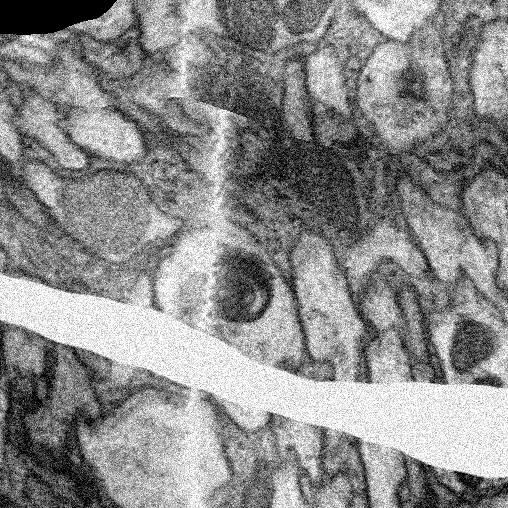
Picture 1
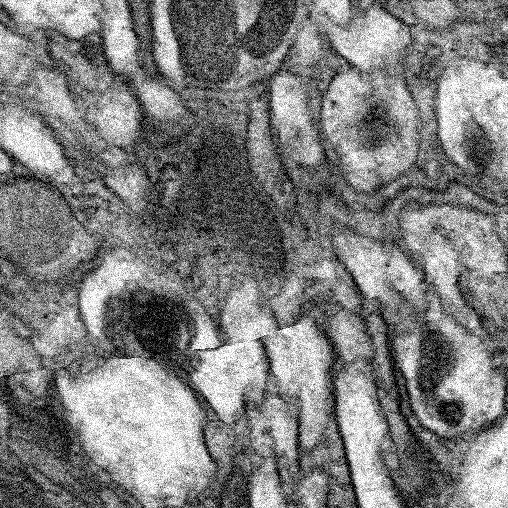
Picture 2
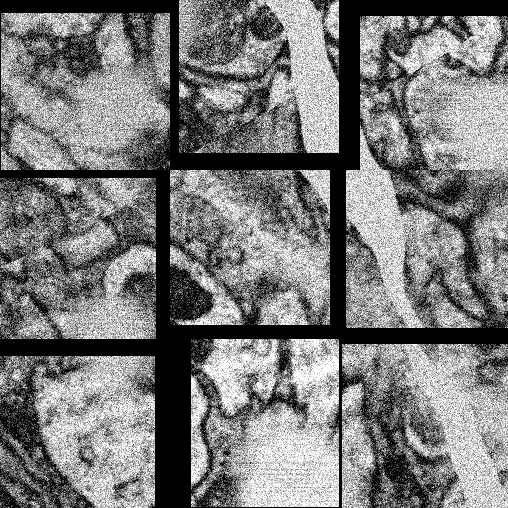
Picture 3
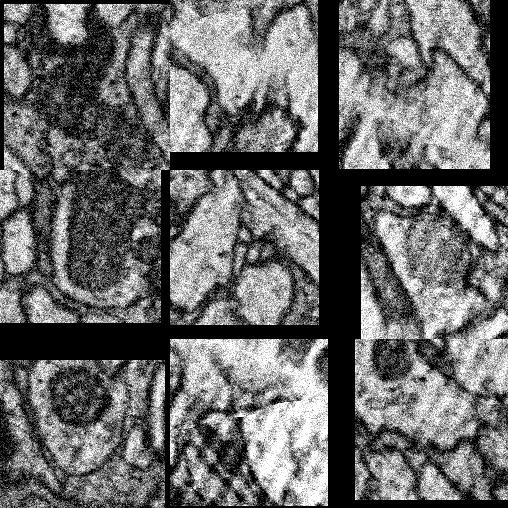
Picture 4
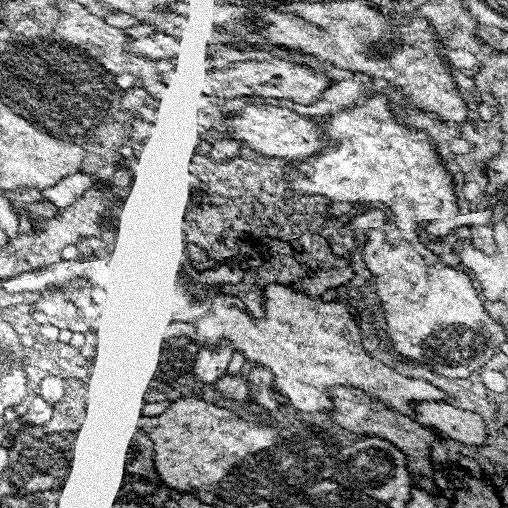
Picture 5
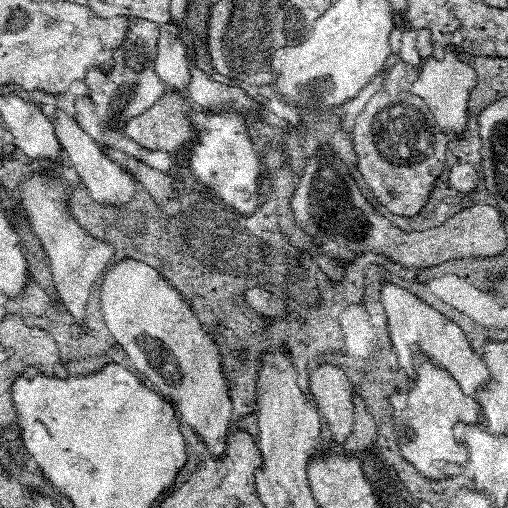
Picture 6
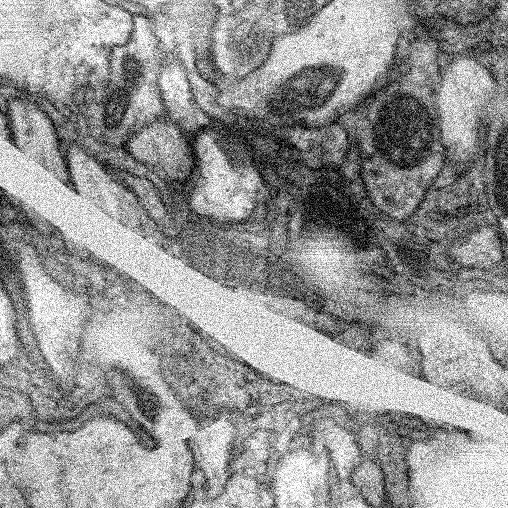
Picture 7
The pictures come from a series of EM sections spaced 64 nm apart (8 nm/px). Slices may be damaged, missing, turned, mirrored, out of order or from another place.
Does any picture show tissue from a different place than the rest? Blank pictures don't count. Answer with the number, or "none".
5

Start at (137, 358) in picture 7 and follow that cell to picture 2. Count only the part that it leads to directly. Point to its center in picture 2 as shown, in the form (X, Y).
(232, 373)

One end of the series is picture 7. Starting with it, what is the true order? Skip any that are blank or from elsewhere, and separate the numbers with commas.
7, 6, 4, 3, 2, 1

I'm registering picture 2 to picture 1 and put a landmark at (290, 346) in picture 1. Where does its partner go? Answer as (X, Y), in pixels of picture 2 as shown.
(255, 370)

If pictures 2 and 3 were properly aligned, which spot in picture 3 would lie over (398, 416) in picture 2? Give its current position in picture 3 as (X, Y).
(383, 429)

